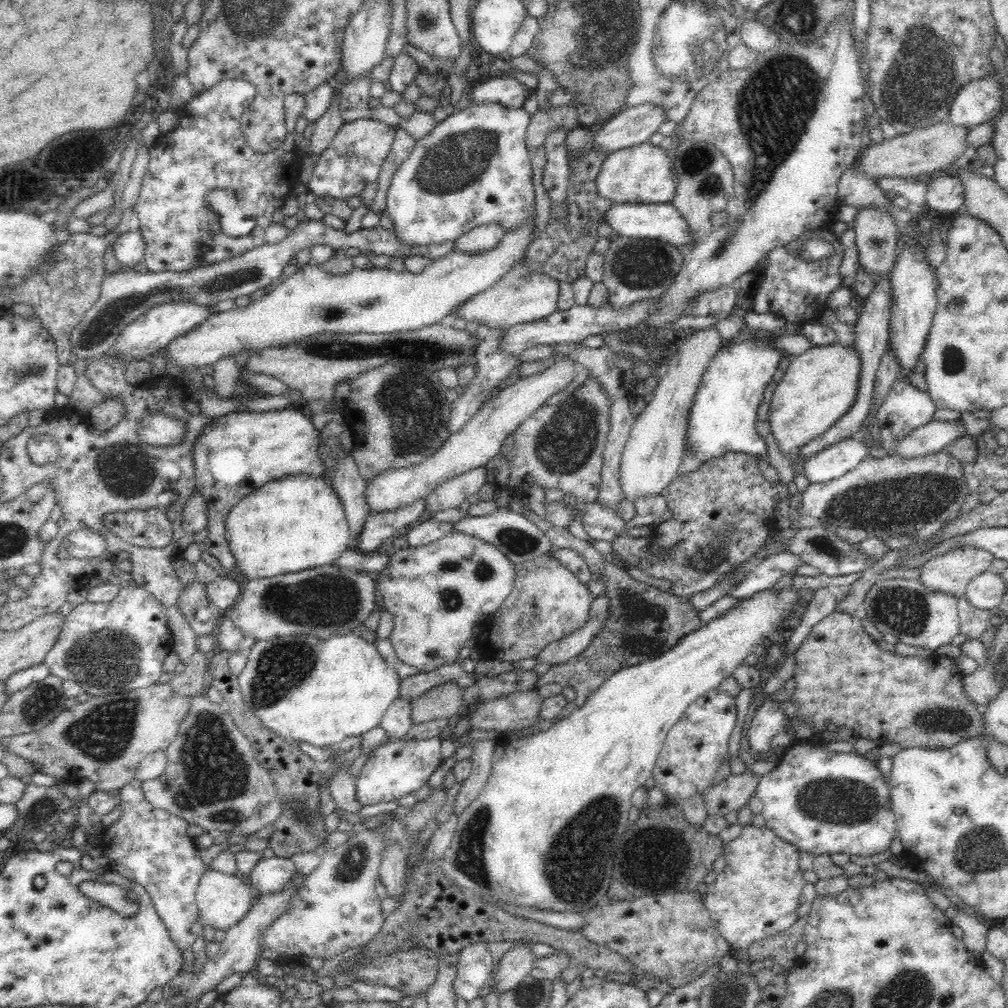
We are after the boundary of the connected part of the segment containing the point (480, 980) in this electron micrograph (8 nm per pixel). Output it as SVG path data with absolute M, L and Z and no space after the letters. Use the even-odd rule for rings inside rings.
M484 942L464 946L456 957L456 979L453 981L455 994L467 1002L478 997L492 979L493 960Z

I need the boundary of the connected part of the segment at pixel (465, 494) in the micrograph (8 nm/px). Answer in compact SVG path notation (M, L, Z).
M485 466L476 468L444 482L425 499L425 510L434 515L439 511L459 509L471 495L478 493L487 482Z

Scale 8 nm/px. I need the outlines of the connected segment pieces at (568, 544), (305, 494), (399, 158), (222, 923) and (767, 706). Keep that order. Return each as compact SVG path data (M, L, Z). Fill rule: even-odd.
M528 509L526 518L544 531L554 549L569 548L576 551L591 572L600 574L599 582L604 585L603 594L608 597L608 618L600 632L592 634L592 640L584 646L580 654L565 663L551 666L540 676L540 684L556 683L562 685L562 688L571 687L576 693L577 707L582 707L588 697L620 668L659 657L666 650L670 650L684 634L704 624L688 597L676 597L672 593L634 580L619 566L606 560L597 549L588 545L587 541L572 537L568 529L554 526L548 518L542 519Z
M292 474L266 482L242 498L228 514L225 522L225 537L238 562L237 570L243 580L271 578L285 573L296 573L325 565L332 565L352 546L349 522L340 497L334 486L324 476Z
M395 126L394 142L390 145L390 152L388 152L388 156L382 162L378 178L376 178L378 189L371 208L376 214L386 208L387 192L393 174L411 154L415 147L415 142L415 138L412 138L402 126Z
M208 868L196 884L195 899L199 914L205 925L216 930L226 932L235 926L250 911L250 907L254 904L254 898L244 877L238 874L224 874L219 870Z
M766 701L754 714L747 733L752 754L759 753L764 756L767 751L772 750L773 747L770 745L772 738L788 730L789 722L790 719L786 717L778 703Z

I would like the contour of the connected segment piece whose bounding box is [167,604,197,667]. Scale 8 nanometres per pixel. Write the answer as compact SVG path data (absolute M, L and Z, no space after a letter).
M176 604L167 608L167 619L173 634L172 646L175 647L180 663L185 667L197 651L194 644L195 632L190 629L190 623L184 619L182 611L176 607Z

